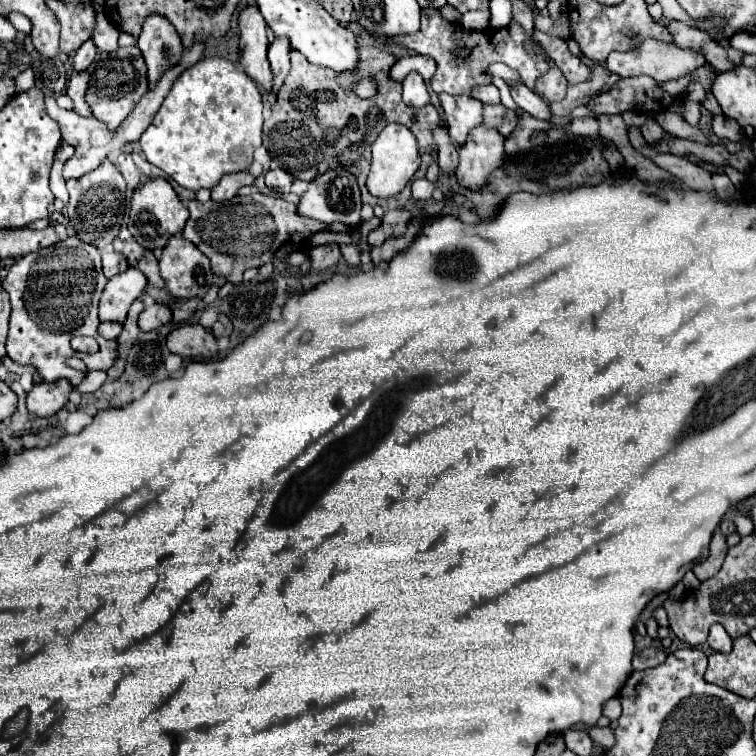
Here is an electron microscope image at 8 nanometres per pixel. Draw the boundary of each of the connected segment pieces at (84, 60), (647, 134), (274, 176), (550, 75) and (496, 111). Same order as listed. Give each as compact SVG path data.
M89 38L89 40L87 40L87 42L83 42L83 46L75 52L75 58L73 58L73 68L75 68L77 72L79 72L79 70L87 70L87 68L89 68L89 64L93 62L95 54L97 54L97 48L95 48L93 40Z
M647 118L645 124L640 128L640 131L649 144L660 141L664 132L662 127L650 118Z
M269 170L265 174L265 184L275 192L289 192L291 182L293 182L293 178L285 170Z
M551 68L545 76L541 76L541 80L537 80L535 92L547 102L561 102L567 94L567 80L561 76L561 70Z
M503 104L497 105L484 105L483 108L483 120L487 128L499 128L505 120L505 114L507 114L506 107Z

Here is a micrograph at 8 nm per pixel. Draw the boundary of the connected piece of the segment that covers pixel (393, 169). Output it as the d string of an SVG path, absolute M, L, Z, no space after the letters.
M387 124L385 130L379 134L379 138L373 142L373 164L367 178L367 188L377 198L389 198L399 194L405 184L413 178L413 174L419 170L421 158L419 158L419 146L417 140L403 124Z

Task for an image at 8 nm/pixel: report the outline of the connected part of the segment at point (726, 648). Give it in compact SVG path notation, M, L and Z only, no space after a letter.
M713 624L711 630L709 630L709 638L707 638L707 644L715 650L715 652L731 652L733 640L729 638L729 634L725 632L725 628L721 624Z

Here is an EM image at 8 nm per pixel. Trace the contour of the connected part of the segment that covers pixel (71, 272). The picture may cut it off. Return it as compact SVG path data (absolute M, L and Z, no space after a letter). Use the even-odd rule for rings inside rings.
M69 236L61 244L41 248L17 260L3 280L3 288L11 296L7 356L17 364L35 366L45 382L65 378L71 386L79 386L85 378L85 372L67 366L65 360L71 356L79 356L87 370L109 370L117 358L117 342L97 334L97 302L105 284L107 278L101 272L99 250L77 236ZM73 336L93 336L99 342L99 352L73 352L69 346Z

